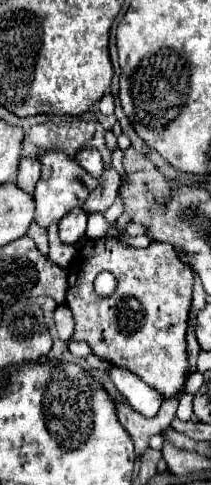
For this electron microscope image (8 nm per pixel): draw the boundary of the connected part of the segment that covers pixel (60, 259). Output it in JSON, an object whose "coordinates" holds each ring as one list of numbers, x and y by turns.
{"coordinates":[[56,224,48,226,48,238,50,238,50,254,48,254,48,258,52,258,58,266,68,268,72,258,74,258,74,254,76,254,76,248,74,246,66,246,66,244,60,242]]}

